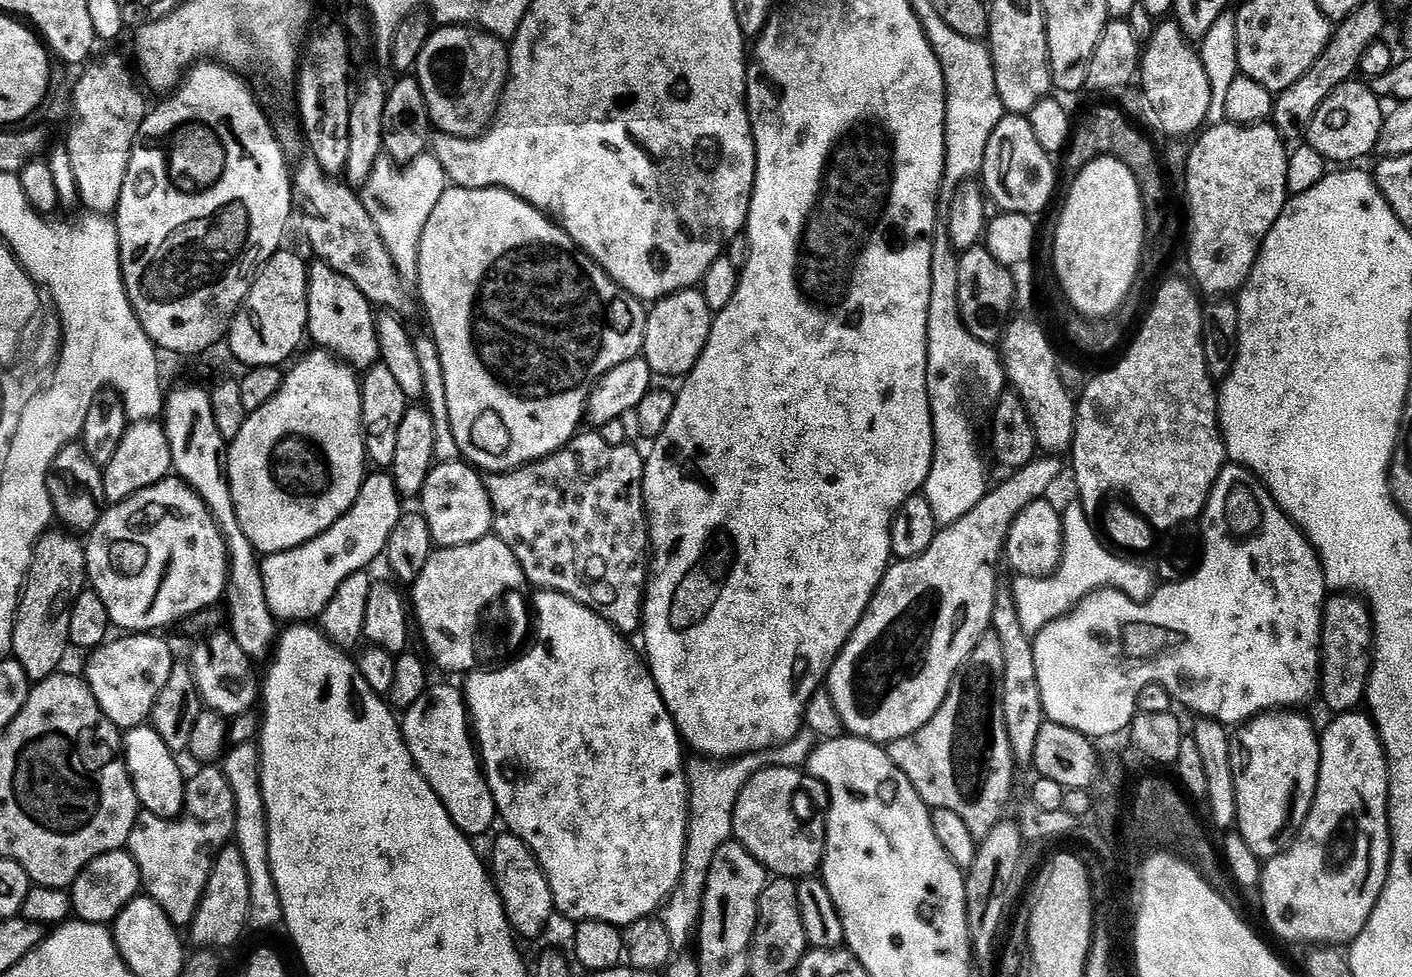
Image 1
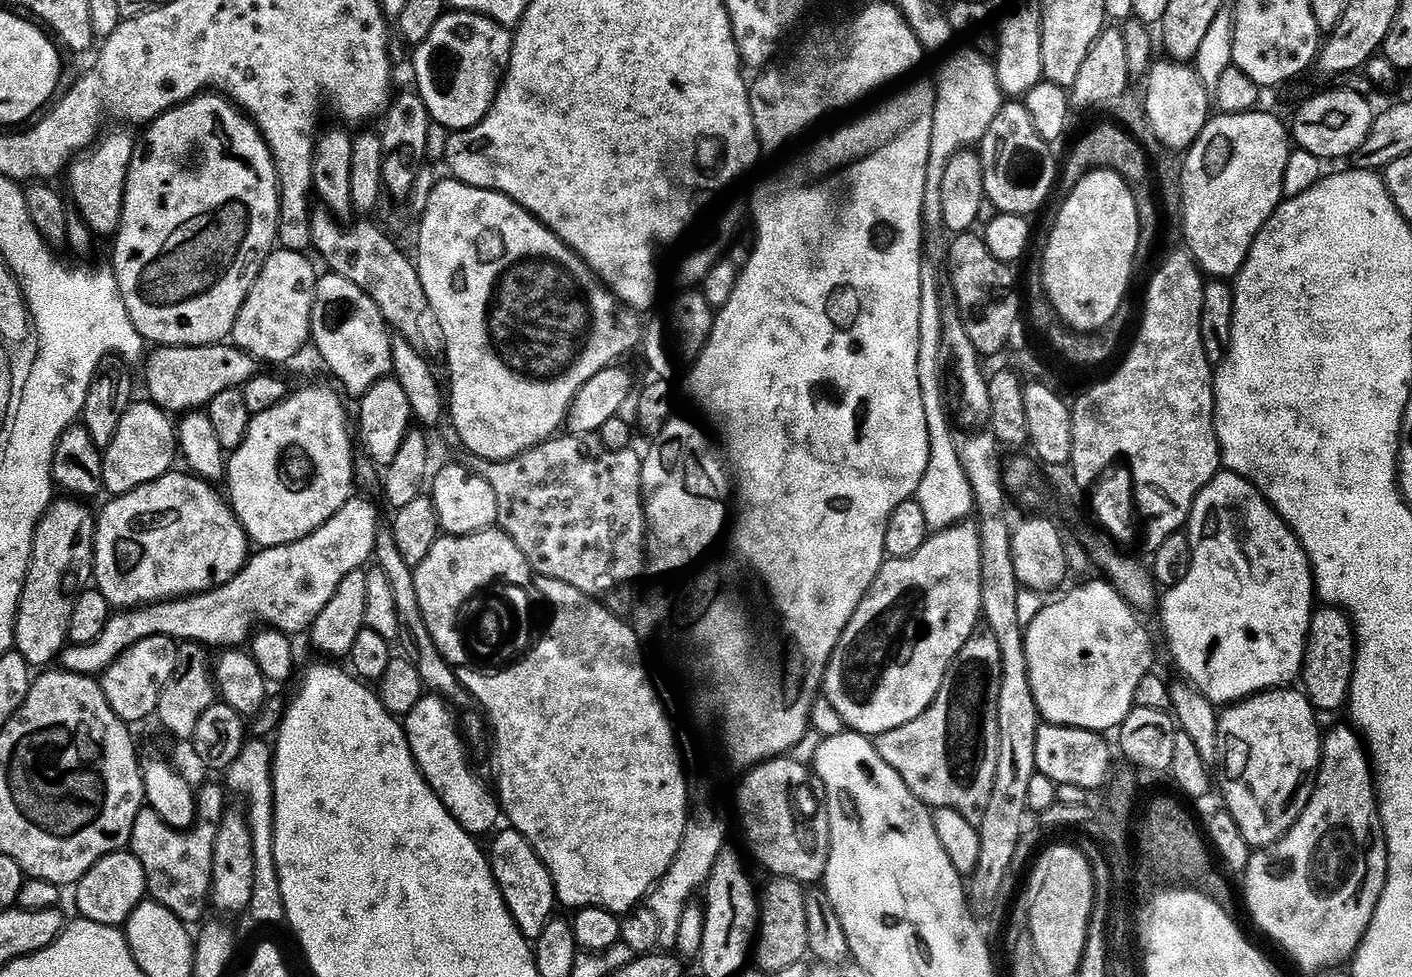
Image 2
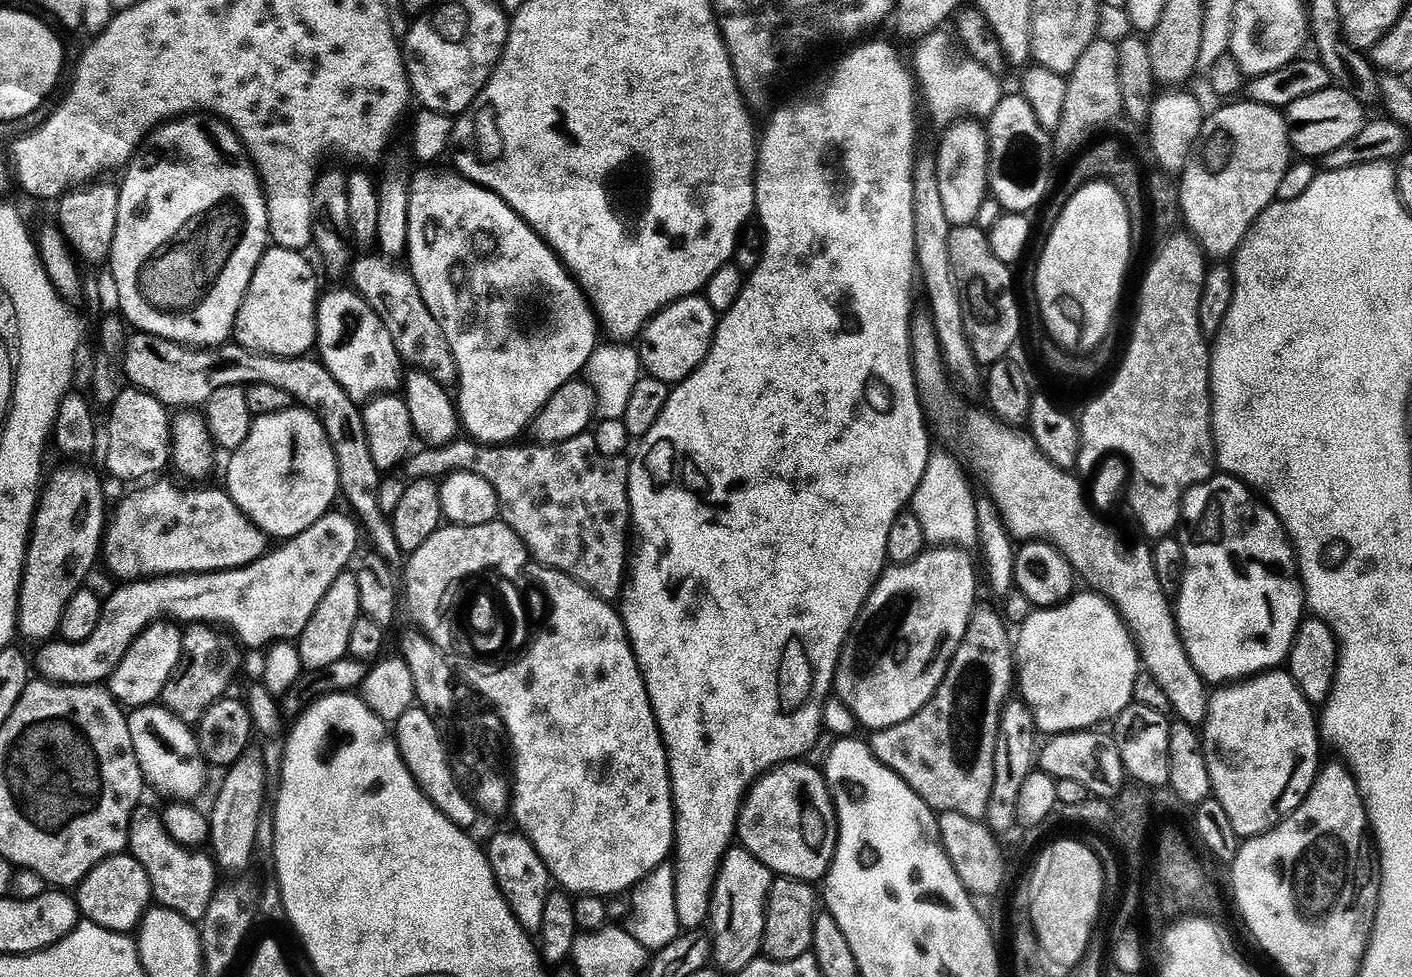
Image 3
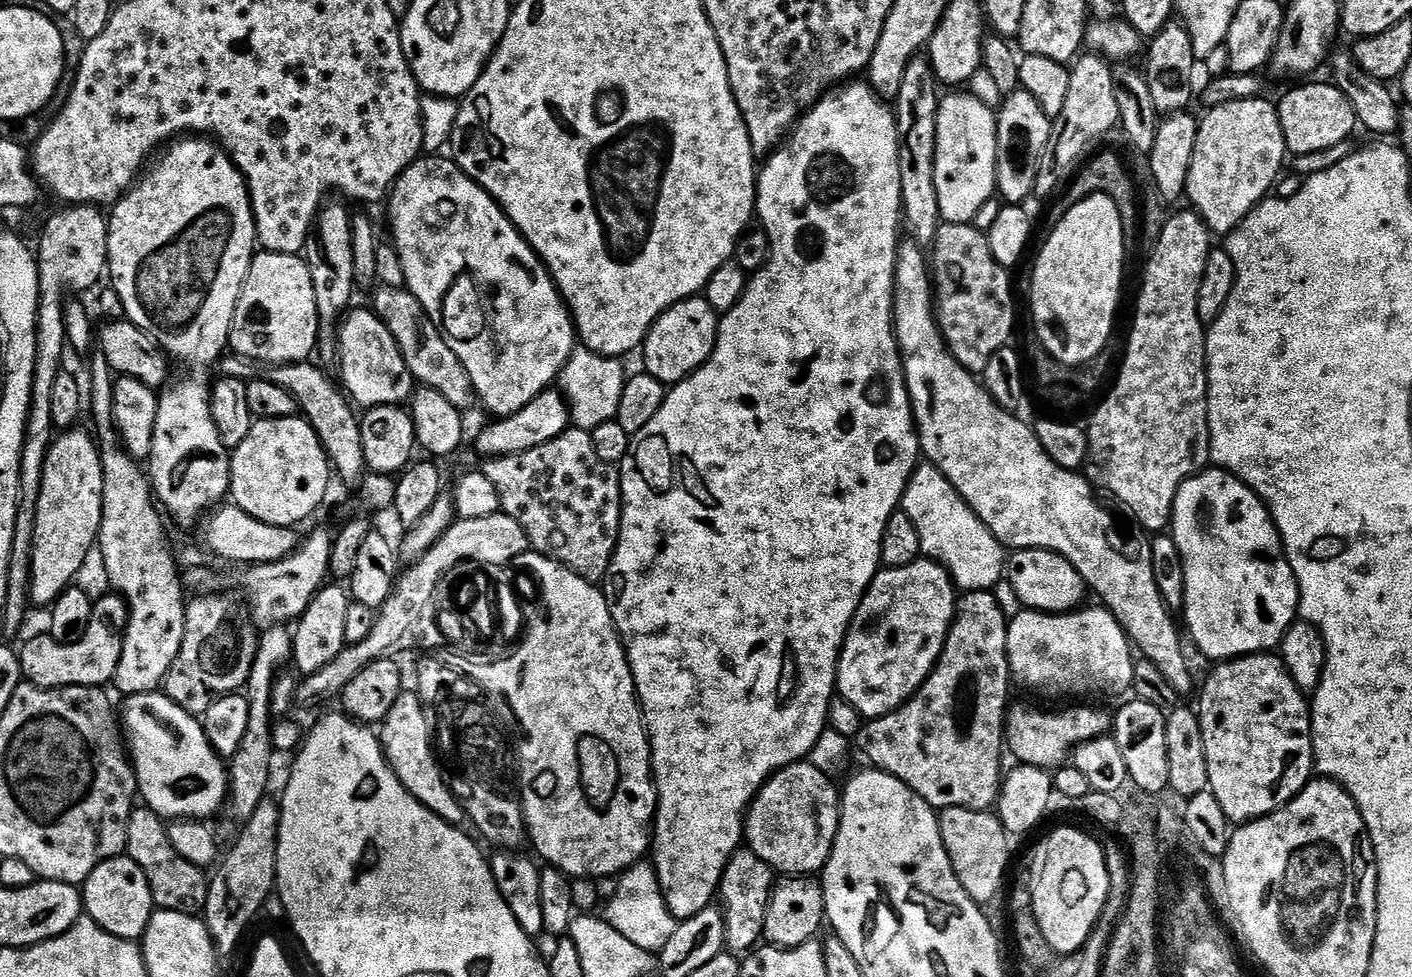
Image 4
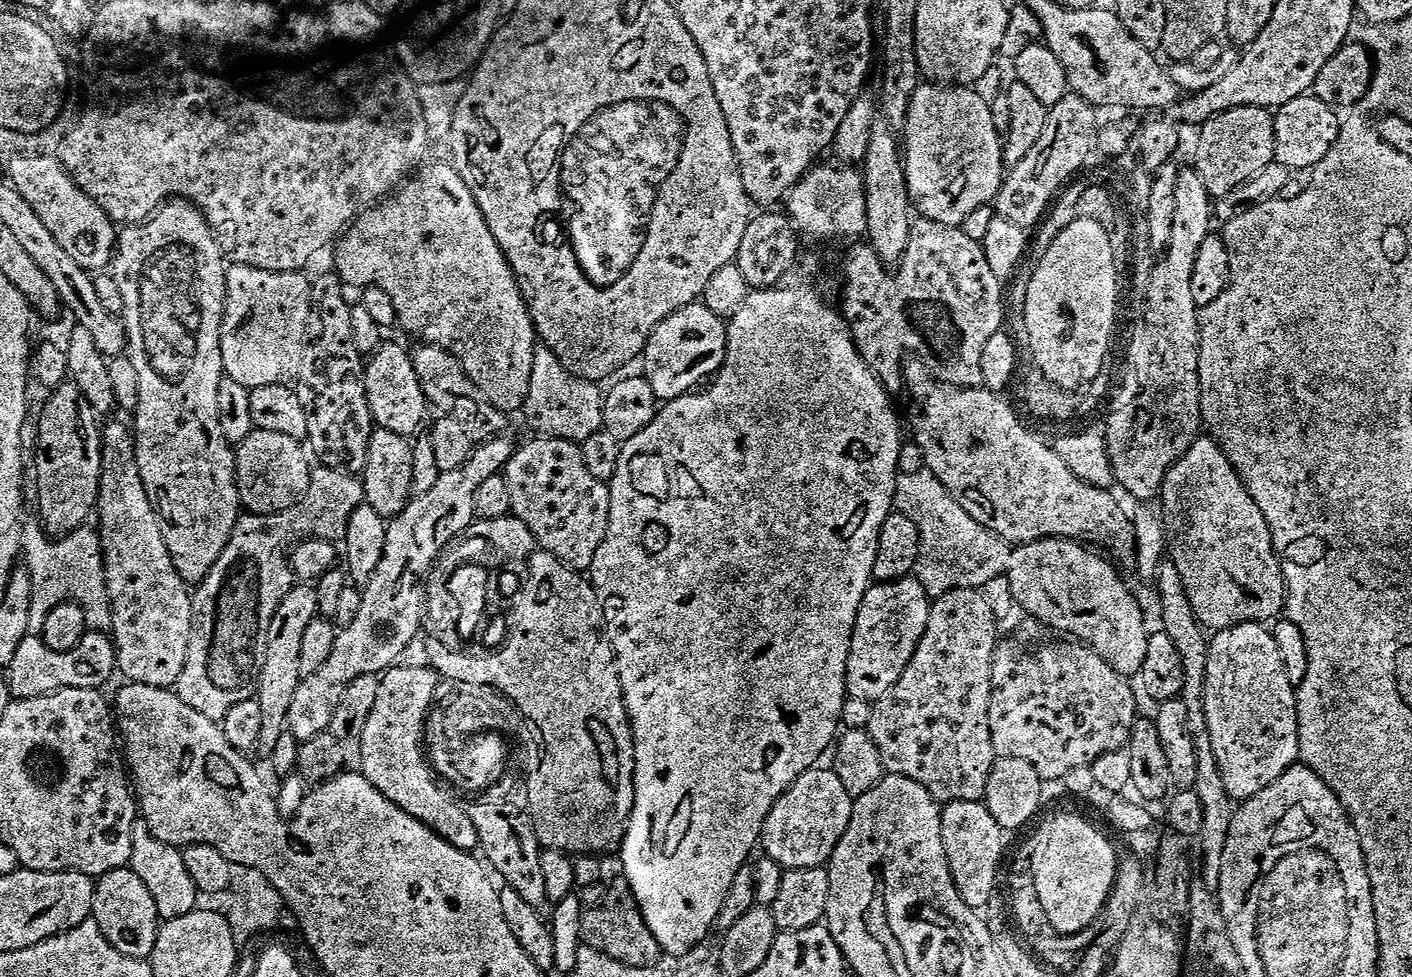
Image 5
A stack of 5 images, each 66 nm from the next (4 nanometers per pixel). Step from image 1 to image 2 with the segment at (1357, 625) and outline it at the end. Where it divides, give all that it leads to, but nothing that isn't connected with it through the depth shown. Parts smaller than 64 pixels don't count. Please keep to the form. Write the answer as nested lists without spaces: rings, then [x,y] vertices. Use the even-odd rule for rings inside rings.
[[[1331,606],[1317,607],[1312,613],[1302,673],[1303,691],[1317,713],[1336,712],[1339,708],[1341,711],[1347,705],[1355,669],[1356,629],[1352,627],[1348,614]]]

